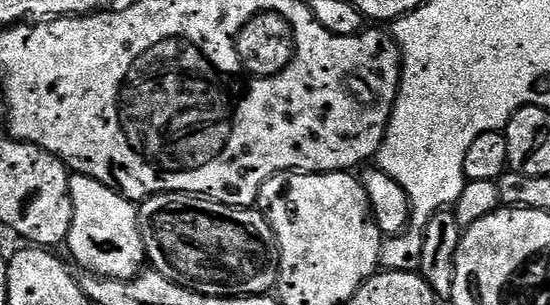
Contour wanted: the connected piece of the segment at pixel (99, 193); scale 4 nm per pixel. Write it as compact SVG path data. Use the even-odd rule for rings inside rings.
M70 176L69 190L73 200L73 222L67 250L82 265L80 268L97 277L120 281L129 281L142 272L147 258L137 222L138 206L116 189L109 189L90 177Z

